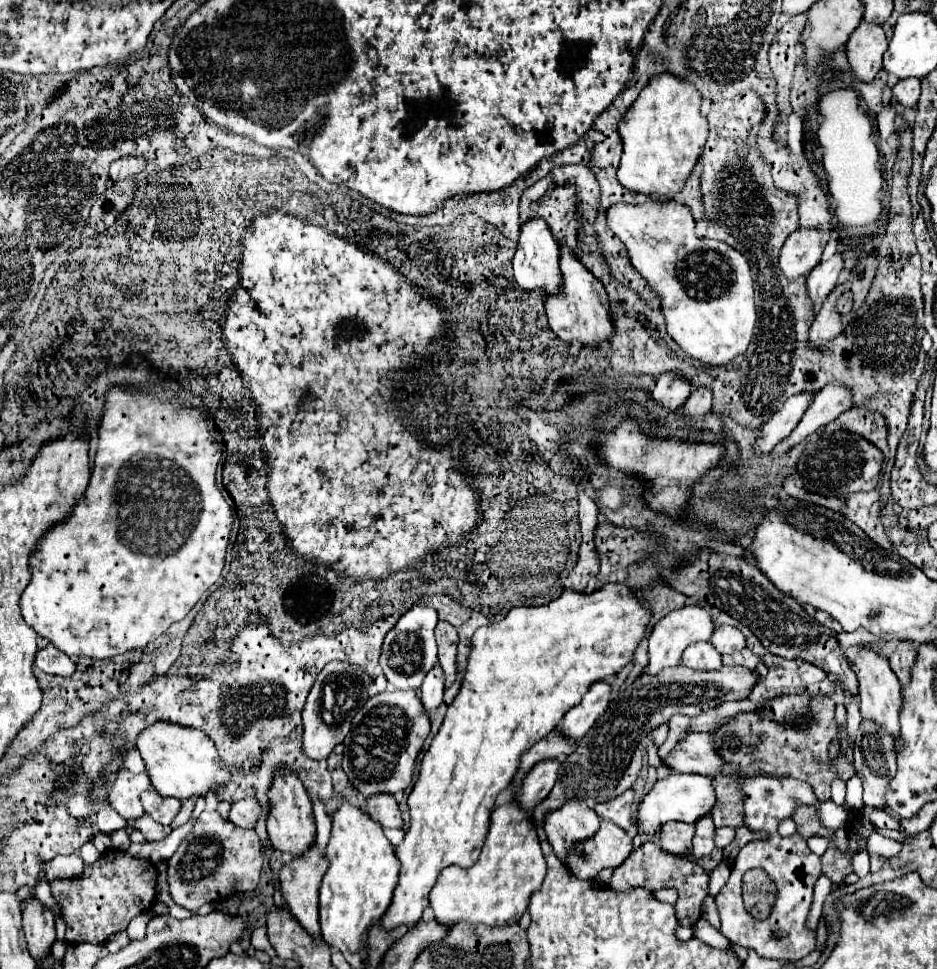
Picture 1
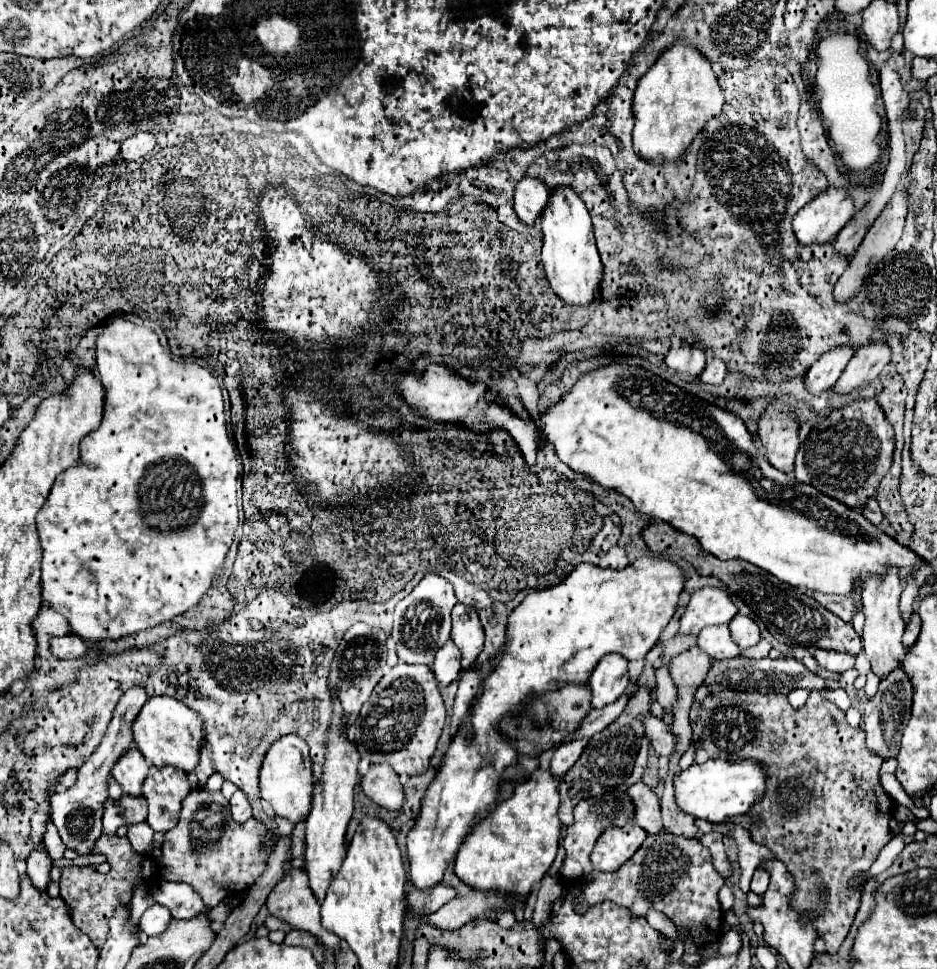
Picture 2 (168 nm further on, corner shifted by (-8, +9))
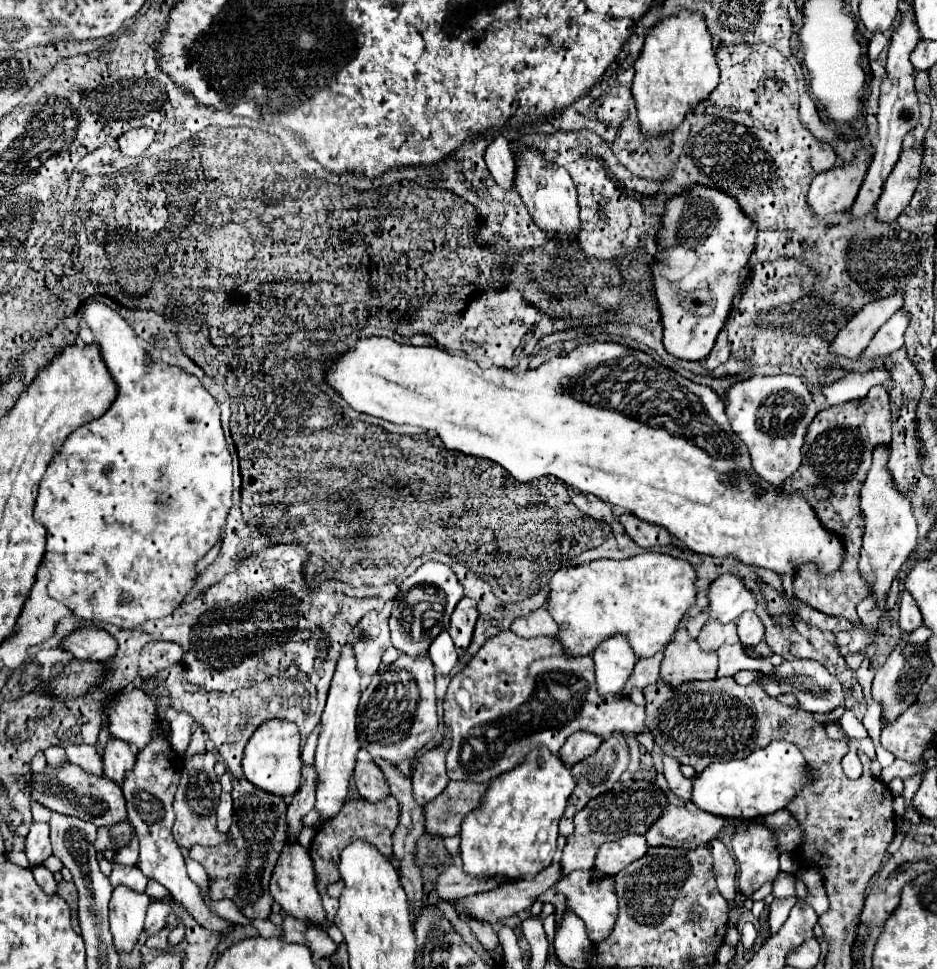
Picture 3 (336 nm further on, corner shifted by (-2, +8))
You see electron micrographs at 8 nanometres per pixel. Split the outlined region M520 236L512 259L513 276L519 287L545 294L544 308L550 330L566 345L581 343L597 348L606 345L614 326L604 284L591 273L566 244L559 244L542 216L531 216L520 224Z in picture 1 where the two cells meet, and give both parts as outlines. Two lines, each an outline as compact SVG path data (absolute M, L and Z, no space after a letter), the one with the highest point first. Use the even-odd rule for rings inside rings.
M531 216L520 224L520 236L512 259L513 276L519 287L527 291L539 290L542 294L555 294L562 287L559 270L559 243L552 236L550 227L542 216Z
M559 244L559 270L562 287L555 294L545 295L544 300L550 330L566 345L575 342L590 348L606 345L612 337L614 326L604 284L599 282L566 244Z

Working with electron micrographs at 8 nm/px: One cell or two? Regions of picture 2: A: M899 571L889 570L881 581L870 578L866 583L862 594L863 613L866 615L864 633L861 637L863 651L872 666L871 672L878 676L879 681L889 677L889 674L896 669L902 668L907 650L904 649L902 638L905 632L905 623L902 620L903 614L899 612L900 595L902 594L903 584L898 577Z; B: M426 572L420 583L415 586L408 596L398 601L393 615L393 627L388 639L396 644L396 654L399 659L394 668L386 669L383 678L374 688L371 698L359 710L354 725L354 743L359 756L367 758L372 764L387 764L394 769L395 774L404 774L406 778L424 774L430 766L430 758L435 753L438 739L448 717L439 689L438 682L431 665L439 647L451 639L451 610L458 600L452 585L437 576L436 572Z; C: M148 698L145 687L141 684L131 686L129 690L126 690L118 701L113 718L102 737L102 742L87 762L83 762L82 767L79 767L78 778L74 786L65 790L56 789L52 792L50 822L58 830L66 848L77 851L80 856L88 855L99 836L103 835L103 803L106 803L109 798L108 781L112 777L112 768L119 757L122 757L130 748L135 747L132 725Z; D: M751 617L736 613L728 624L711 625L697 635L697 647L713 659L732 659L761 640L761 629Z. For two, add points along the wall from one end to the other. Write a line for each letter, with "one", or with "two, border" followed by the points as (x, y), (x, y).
A: one
B: two, border (400, 662), (415, 664), (430, 666)
C: one
D: two, border (728, 624), (729, 635), (741, 650)

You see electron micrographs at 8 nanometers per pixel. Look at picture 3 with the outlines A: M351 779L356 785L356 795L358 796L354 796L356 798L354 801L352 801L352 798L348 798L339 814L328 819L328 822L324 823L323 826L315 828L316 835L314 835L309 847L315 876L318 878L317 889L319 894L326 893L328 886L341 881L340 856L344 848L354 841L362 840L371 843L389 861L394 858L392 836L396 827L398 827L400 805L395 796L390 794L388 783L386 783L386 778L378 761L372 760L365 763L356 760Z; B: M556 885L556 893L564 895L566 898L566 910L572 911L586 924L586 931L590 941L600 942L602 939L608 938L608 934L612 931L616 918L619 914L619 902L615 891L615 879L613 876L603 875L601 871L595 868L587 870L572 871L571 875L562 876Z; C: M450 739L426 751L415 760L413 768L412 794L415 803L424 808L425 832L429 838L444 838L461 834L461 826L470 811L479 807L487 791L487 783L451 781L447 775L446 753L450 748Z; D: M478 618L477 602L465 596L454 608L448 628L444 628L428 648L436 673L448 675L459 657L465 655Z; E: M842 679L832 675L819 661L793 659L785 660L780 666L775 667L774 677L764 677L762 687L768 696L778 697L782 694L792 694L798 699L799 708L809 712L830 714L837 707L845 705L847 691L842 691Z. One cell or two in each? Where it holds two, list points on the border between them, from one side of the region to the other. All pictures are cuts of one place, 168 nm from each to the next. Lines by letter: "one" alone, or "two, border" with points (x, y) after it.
A: two, border (390, 795), (387, 794), (376, 801), (366, 800), (363, 797), (357, 796)
B: one
C: two, border (450, 780), (437, 795), (423, 807)
D: two, border (447, 628), (446, 630), (459, 656)
E: one

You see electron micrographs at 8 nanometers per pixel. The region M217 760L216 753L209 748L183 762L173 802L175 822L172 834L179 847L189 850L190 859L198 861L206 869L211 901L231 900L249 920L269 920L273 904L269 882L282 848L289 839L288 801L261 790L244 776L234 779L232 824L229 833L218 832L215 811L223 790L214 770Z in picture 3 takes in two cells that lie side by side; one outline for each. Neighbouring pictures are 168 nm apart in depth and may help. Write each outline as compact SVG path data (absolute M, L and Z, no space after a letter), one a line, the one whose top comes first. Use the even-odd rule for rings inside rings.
M209 748L206 752L191 756L189 760L183 762L173 802L175 822L172 834L179 847L185 847L190 850L196 845L216 846L231 840L231 834L218 832L216 829L215 811L220 801L220 795L223 792L219 778L214 770L217 760L216 753Z
M244 776L233 780L231 790L233 819L231 840L216 846L196 845L189 850L190 859L198 861L210 879L211 901L231 900L249 920L269 920L273 898L269 889L274 866L288 842L288 801L269 794Z

